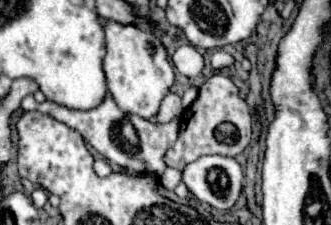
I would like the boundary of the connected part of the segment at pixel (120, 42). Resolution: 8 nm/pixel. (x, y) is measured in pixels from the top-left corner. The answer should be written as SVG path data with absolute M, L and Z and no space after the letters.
M107 22L105 40L107 40L107 54L103 60L103 70L107 76L109 94L115 98L117 106L123 112L141 116L145 120L153 118L159 112L163 96L175 82L175 72L161 40L151 32L141 32L139 28L121 26L117 22Z

